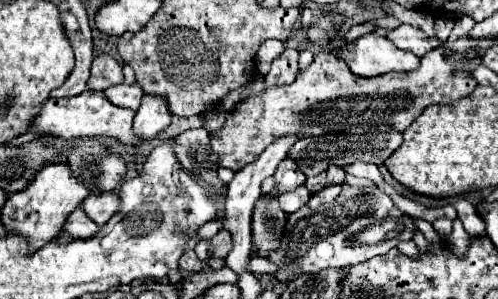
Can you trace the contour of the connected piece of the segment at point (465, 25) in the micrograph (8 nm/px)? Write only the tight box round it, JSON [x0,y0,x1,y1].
[448,17,474,41]

